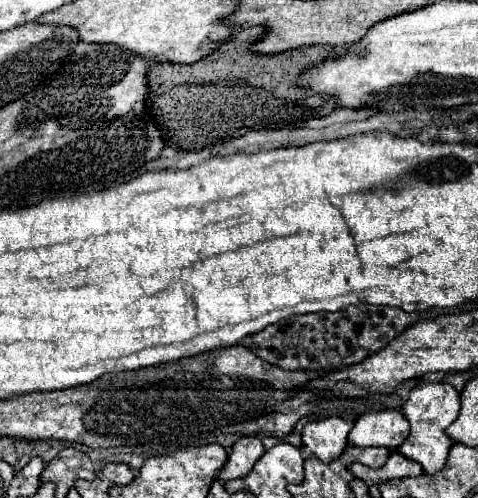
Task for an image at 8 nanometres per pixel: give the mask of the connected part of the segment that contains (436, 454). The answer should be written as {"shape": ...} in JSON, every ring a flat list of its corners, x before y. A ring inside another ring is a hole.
{"shape":[[435,382,435,384,417,384,411,394,409,400,403,404,403,414,409,420,411,432,405,438,405,442,397,448,399,454,403,454,405,458,411,458,415,462,419,462,423,466,425,474,435,474,445,466,449,448,453,446,453,440,445,434,445,428,457,418,459,414,459,392,445,382]]}

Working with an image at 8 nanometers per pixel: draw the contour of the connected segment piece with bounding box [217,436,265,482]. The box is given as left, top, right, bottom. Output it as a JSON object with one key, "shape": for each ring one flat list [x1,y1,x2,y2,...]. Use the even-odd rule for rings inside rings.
{"shape":[[243,436,243,438,239,438,233,444,229,460,221,468,221,472,219,472,217,478,221,482,227,482,227,480,233,480,237,476,249,474,251,468,255,466,255,462,261,458,263,452,265,452,265,448,263,448,263,442,259,438,255,438,255,436]]}

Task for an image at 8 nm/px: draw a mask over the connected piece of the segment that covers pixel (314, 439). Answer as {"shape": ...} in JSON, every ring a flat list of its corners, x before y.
{"shape":[[329,416,323,420,307,422,301,434,303,446,321,462,333,462,347,446,347,434,353,428,351,420]]}

